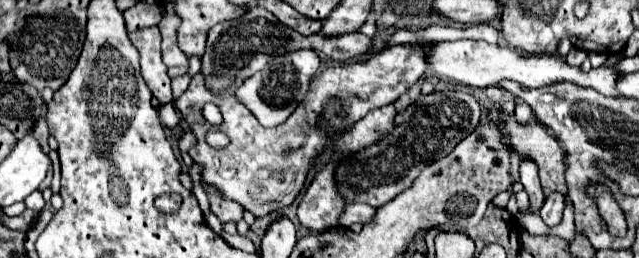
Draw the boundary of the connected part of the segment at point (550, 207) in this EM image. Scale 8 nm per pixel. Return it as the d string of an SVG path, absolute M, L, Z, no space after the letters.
M555 193L555 195L549 195L539 211L543 223L547 227L555 227L559 221L561 221L561 215L563 215L563 209L565 209L565 197Z

